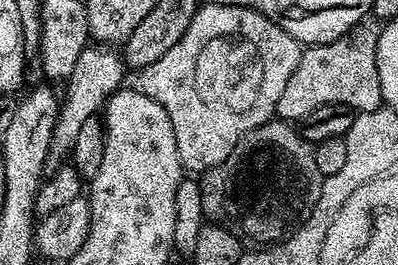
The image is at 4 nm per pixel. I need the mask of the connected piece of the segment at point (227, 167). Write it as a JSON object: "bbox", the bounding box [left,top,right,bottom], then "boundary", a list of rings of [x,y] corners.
{"bbox":[199,121,325,245],"boundary":[[[283,121],[262,123],[221,165],[202,172],[199,203],[212,224],[229,224],[232,233],[251,245],[281,243],[305,225],[321,197],[325,177],[317,169],[314,146],[291,127]]]}

